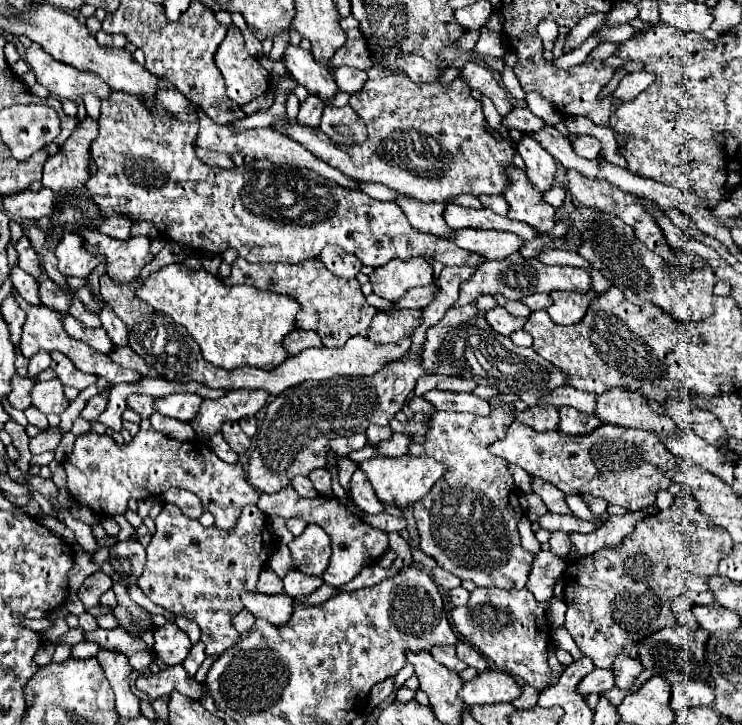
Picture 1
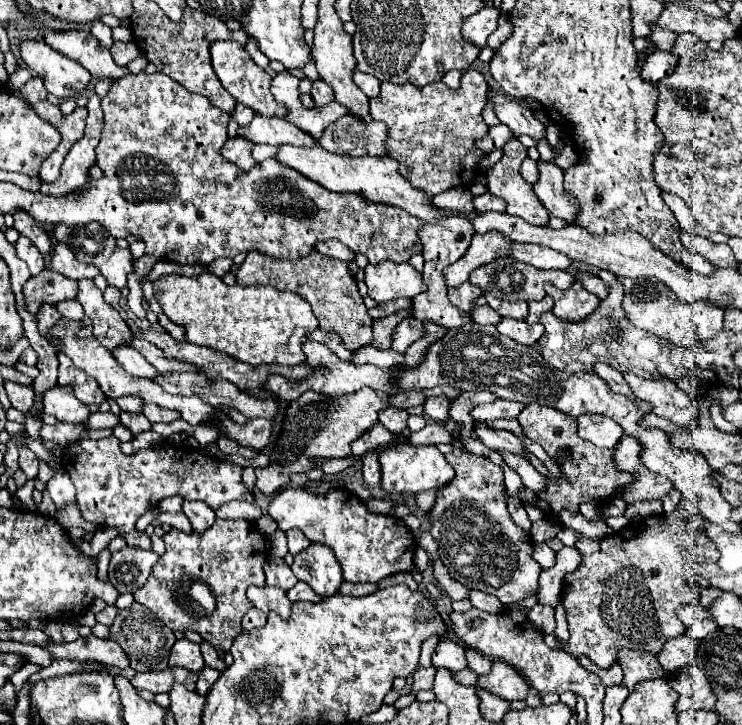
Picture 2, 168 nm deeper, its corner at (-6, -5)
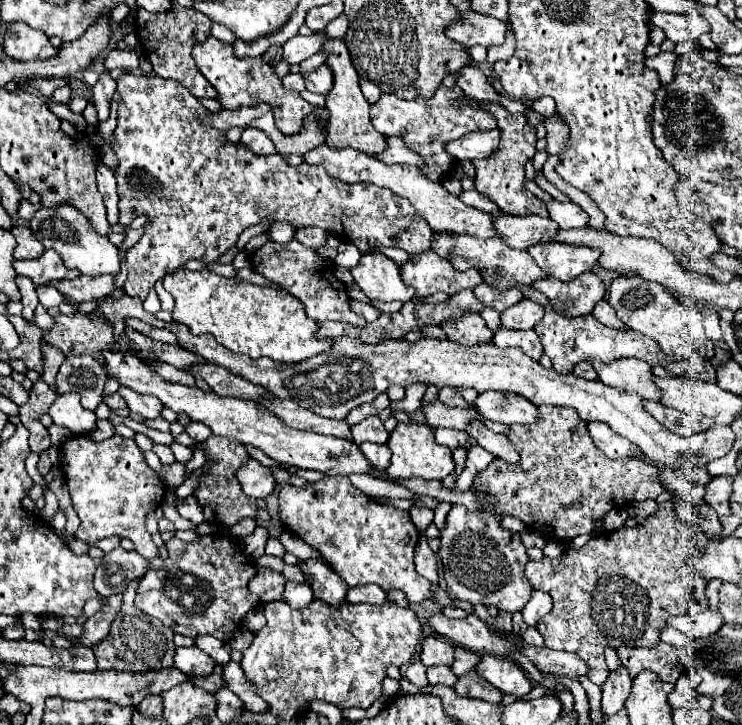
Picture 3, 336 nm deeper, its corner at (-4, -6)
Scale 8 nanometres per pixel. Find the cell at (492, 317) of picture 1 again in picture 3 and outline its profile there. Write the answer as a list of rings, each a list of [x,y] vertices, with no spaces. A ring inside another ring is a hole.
[[[498,330],[494,334],[494,344],[498,348],[518,346],[524,354],[538,360],[542,356],[542,344],[534,330]]]

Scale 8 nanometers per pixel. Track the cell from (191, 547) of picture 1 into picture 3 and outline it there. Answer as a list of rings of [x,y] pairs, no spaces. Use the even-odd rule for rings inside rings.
[[[204,534],[194,542],[184,542],[173,537],[166,542],[166,550],[168,558],[164,560],[164,566],[158,570],[148,570],[140,580],[134,604],[144,614],[164,622],[164,626],[168,626],[176,634],[184,634],[190,638],[210,634],[224,642],[232,640],[232,634],[240,626],[246,612],[258,606],[258,598],[248,592],[248,582],[256,576],[256,566],[242,552],[240,542],[222,534]]]

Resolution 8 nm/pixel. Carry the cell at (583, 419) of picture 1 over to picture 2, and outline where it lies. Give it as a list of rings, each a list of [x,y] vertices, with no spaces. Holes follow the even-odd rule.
[[[586,415],[578,417],[578,435],[586,441],[592,441],[596,447],[614,449],[620,443],[624,431],[616,421],[610,421],[608,417]]]

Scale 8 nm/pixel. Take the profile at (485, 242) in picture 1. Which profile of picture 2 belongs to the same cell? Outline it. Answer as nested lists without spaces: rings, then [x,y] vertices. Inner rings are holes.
[[[516,243],[514,249],[510,251],[510,257],[522,263],[530,263],[538,269],[570,269],[572,259],[560,251],[554,251],[544,245],[526,245],[526,243]]]

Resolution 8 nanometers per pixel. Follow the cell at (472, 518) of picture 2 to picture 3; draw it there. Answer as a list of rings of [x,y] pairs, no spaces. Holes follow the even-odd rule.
[[[452,506],[446,516],[446,526],[442,528],[442,534],[440,534],[442,542],[440,542],[438,558],[444,566],[444,580],[446,580],[448,592],[456,600],[468,600],[472,604],[484,604],[484,606],[492,604],[498,610],[516,612],[524,608],[532,592],[532,584],[524,578],[524,566],[528,564],[528,554],[522,540],[514,538],[514,532],[500,524],[502,518],[504,518],[502,514],[484,514],[480,510],[472,514],[470,510],[464,510],[464,506]]]

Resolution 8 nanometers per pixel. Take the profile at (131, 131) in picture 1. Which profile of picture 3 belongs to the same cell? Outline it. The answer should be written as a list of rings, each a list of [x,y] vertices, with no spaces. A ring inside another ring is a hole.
[[[120,76],[116,80],[118,88],[116,92],[120,94],[120,102],[118,102],[118,126],[116,130],[112,132],[112,150],[118,158],[118,166],[114,168],[114,176],[116,176],[116,182],[118,182],[118,196],[120,196],[120,202],[118,202],[118,208],[120,208],[120,226],[128,226],[132,224],[134,218],[138,216],[146,216],[146,226],[144,226],[144,234],[140,236],[138,244],[134,244],[128,254],[126,254],[126,268],[128,268],[128,280],[124,284],[124,292],[132,298],[140,298],[140,300],[146,300],[146,294],[148,290],[154,286],[156,280],[164,278],[166,272],[174,272],[178,266],[182,266],[184,262],[188,260],[204,260],[206,264],[208,262],[214,262],[218,260],[224,252],[228,252],[238,236],[250,228],[250,226],[256,226],[260,224],[262,220],[268,220],[270,226],[276,224],[276,222],[288,222],[294,230],[302,230],[302,228],[308,228],[308,226],[318,226],[322,230],[328,230],[330,234],[336,234],[336,236],[346,236],[350,242],[356,244],[356,248],[362,252],[362,254],[368,254],[368,252],[376,252],[380,248],[400,248],[404,252],[408,252],[410,255],[420,254],[431,249],[432,230],[426,222],[422,222],[420,218],[416,218],[416,214],[410,210],[412,206],[402,198],[398,198],[396,194],[392,194],[390,190],[386,188],[380,188],[380,186],[372,186],[370,182],[356,182],[356,184],[346,184],[346,182],[340,182],[332,176],[326,174],[324,168],[320,166],[306,166],[306,164],[300,164],[300,166],[288,166],[278,154],[274,156],[256,156],[252,154],[248,148],[244,148],[242,144],[236,146],[236,144],[230,144],[226,138],[224,138],[224,131],[218,130],[204,124],[202,118],[210,114],[210,110],[206,110],[198,98],[194,98],[180,82],[176,80],[164,80],[164,78],[158,78],[158,76]]]

